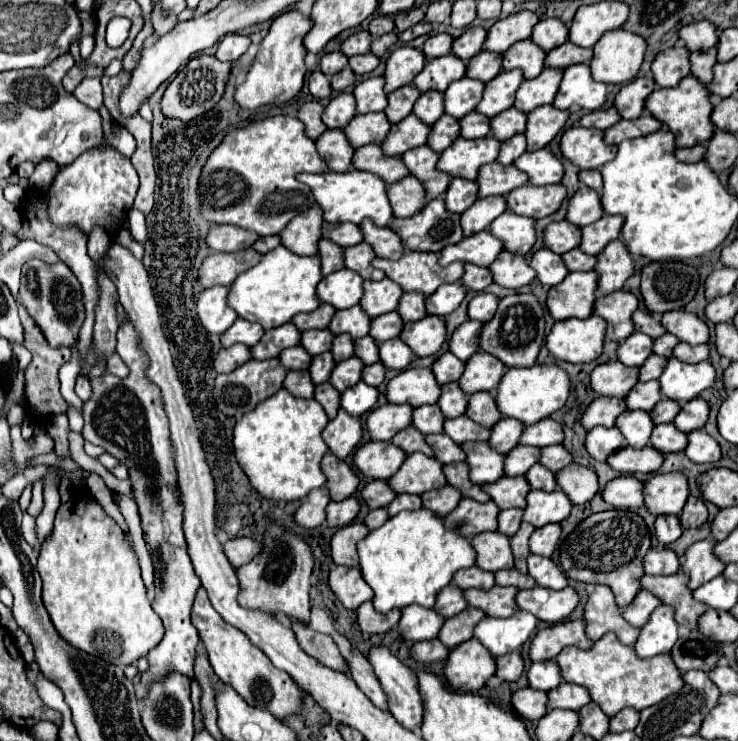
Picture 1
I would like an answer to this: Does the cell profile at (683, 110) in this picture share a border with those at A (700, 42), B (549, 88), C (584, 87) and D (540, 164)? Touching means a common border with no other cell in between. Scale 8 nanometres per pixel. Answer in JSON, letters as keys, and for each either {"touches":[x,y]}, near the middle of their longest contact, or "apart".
{"A":"apart","B":"apart","C":"apart","D":"apart"}

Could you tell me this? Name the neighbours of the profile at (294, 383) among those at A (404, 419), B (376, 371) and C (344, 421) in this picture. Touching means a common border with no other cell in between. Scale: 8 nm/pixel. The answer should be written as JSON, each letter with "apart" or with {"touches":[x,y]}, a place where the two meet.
{"A":"apart","B":"apart","C":"apart"}

